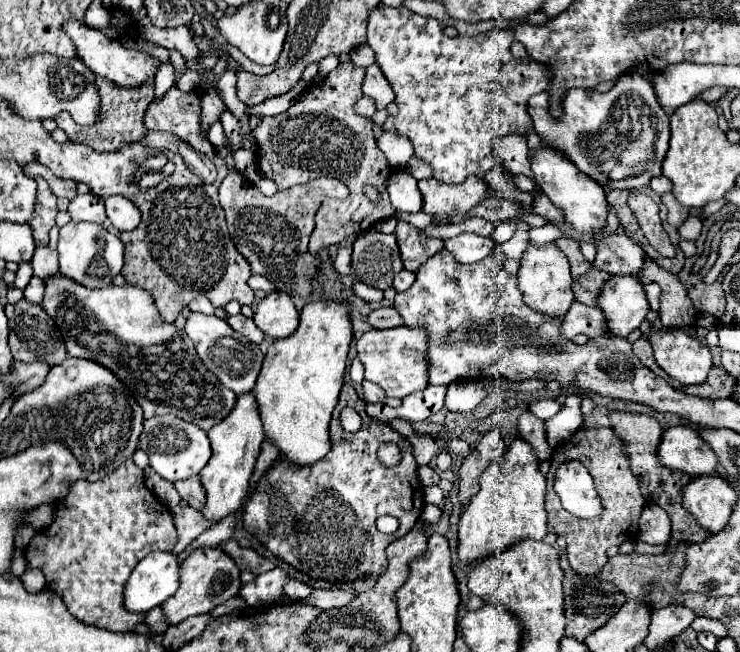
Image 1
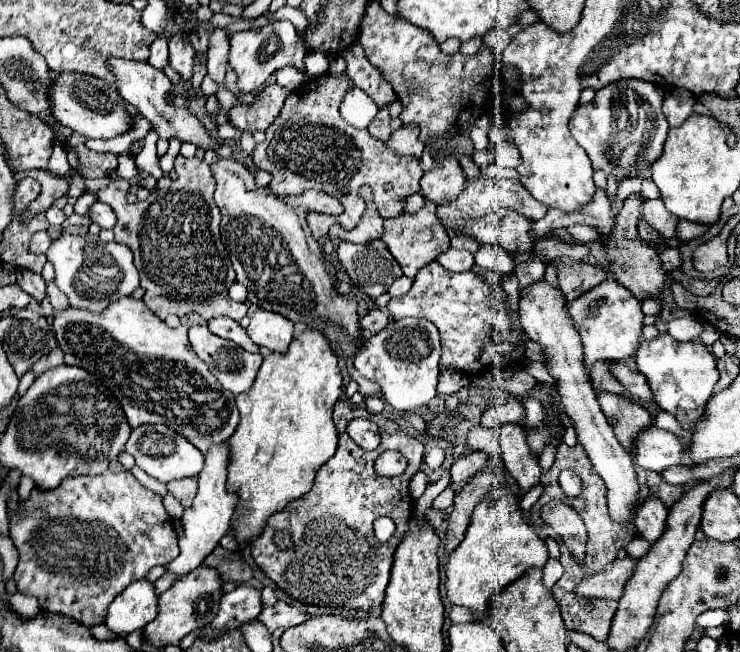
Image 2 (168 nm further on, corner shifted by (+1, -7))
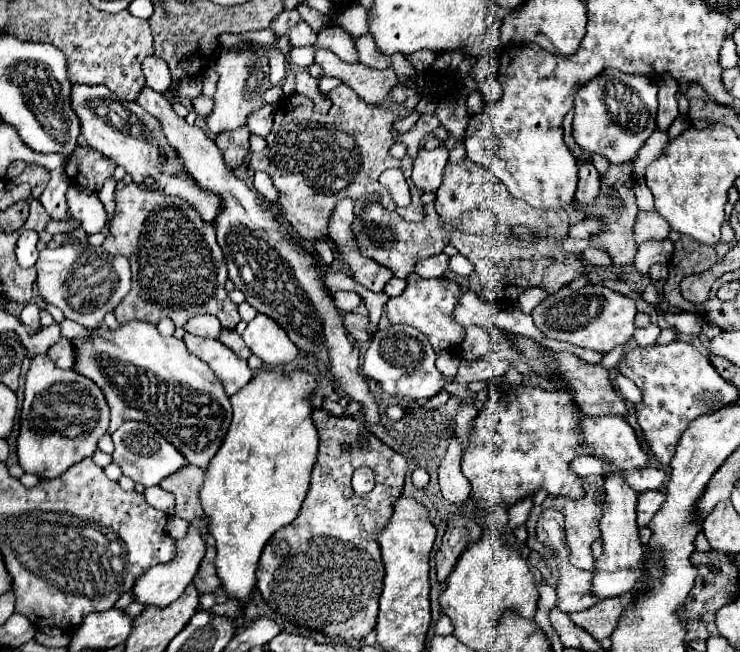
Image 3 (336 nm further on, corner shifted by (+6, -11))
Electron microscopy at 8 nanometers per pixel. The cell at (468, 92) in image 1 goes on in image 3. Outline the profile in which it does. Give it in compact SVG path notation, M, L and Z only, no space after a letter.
M360 3L350 5L344 13L338 15L338 25L350 33L354 39L368 33L368 9L364 9Z

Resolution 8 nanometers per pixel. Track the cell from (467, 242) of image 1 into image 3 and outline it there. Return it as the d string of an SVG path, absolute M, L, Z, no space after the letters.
M440 253L440 255L428 257L428 259L422 259L420 263L416 263L414 271L424 279L442 277L448 271L448 261L450 261L450 257L446 253Z

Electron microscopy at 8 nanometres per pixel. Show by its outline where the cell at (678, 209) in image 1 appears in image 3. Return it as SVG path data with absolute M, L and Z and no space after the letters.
M640 211L634 225L634 237L638 243L646 239L666 239L670 233L670 225L656 211Z

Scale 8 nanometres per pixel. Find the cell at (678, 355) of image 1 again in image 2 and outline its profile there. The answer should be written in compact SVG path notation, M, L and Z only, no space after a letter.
M665 333L657 335L651 341L641 341L635 353L635 369L647 379L655 403L663 411L671 413L687 431L691 431L693 423L703 415L705 405L713 397L713 387L719 379L715 357L707 345L699 341L681 343Z

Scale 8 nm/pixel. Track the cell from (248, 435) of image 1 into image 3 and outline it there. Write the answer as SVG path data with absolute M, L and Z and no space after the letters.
M206 515L188 521L188 533L184 539L176 541L176 557L170 563L164 565L156 565L152 569L148 569L138 581L136 587L132 587L136 601L144 603L144 605L158 605L164 607L172 601L176 601L180 597L180 593L184 593L184 589L192 583L196 569L200 565L200 561L204 559L206 553L206 533L210 533L210 521Z

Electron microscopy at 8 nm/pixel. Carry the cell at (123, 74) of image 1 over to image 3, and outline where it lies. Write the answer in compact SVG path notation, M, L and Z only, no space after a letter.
M144 87L136 103L160 121L168 143L176 147L178 157L198 187L220 197L220 211L214 221L216 235L228 263L228 279L246 295L246 303L250 303L258 313L272 317L298 349L322 359L344 393L362 403L366 423L378 423L378 407L358 369L360 345L348 331L344 331L340 309L334 305L332 295L320 277L318 259L302 247L300 239L286 227L284 221L280 221L276 211L228 169L216 143L200 127L188 125L182 117L178 117L172 103L162 93Z

